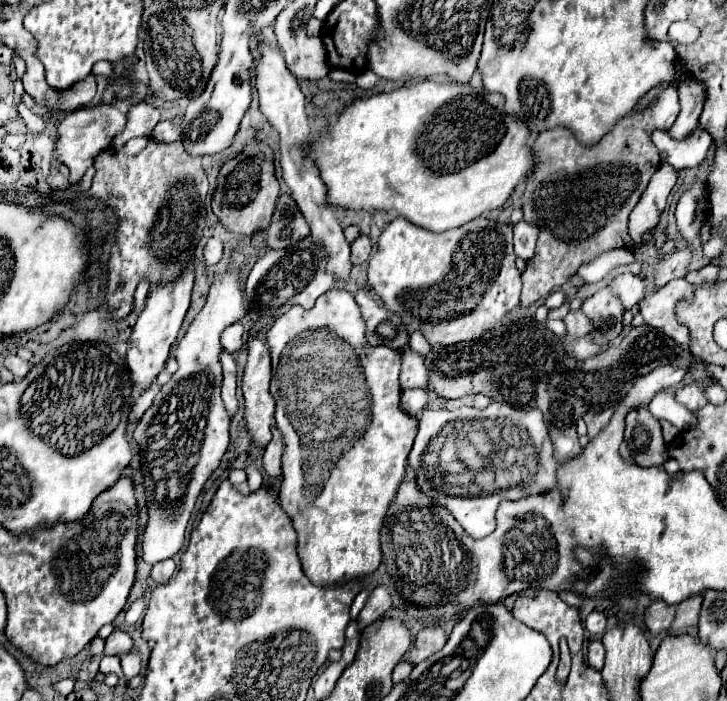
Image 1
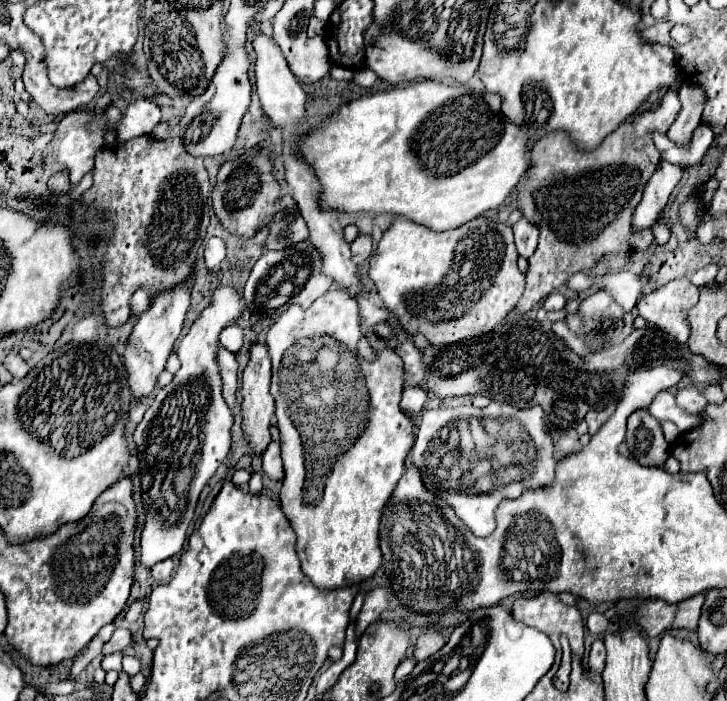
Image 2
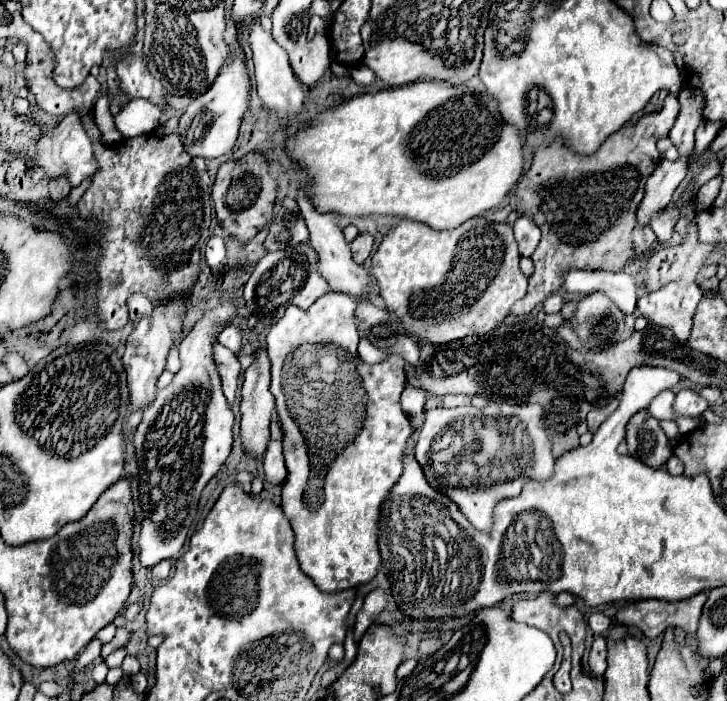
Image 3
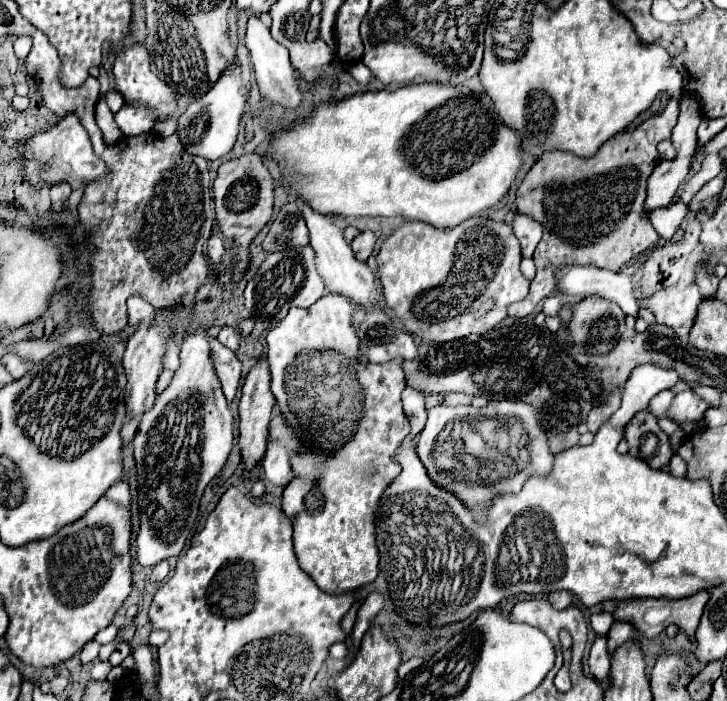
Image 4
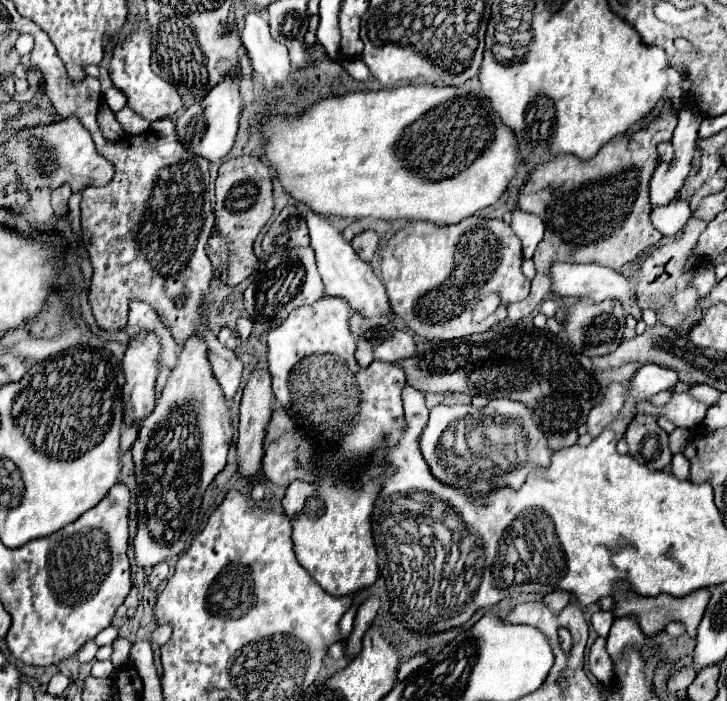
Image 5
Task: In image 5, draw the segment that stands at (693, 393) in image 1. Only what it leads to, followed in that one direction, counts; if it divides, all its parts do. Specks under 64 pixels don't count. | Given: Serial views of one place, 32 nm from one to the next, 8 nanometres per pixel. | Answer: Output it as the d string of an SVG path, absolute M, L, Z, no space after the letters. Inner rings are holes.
M690 392L674 394L668 406L664 406L664 412L660 416L666 416L670 422L674 422L680 428L694 428L698 426L706 416L708 406L700 400L696 400Z

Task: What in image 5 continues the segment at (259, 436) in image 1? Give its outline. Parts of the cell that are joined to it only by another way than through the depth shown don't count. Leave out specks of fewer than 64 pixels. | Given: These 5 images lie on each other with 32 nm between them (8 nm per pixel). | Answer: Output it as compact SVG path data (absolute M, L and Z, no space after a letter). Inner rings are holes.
M268 370L252 372L244 394L240 402L240 426L238 426L238 470L242 476L252 476L260 470L260 462L264 456L264 436L266 436L266 426L272 416L272 406L274 406L274 394L270 390L270 374Z

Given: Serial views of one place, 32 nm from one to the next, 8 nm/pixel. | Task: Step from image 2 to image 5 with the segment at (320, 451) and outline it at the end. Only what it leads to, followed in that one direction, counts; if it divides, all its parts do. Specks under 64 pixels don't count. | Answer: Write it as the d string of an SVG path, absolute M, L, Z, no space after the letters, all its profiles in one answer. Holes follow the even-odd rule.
M324 296L320 298L318 302L314 302L312 306L304 306L304 308L296 308L288 314L288 318L274 330L268 332L268 368L270 368L270 374L272 374L272 392L278 400L278 404L288 412L288 416L294 418L300 418L304 428L308 428L316 440L320 440L320 448L330 448L330 450L324 450L320 452L320 456L314 456L310 462L312 466L308 464L308 468L312 468L314 472L314 480L306 482L306 480L294 480L288 488L286 488L286 494L282 498L282 508L286 512L286 516L290 518L292 522L292 540L294 540L294 552L296 552L296 558L300 562L302 568L306 568L306 572L332 596L346 596L346 594L352 594L356 590L362 590L370 584L376 582L378 578L378 554L376 554L376 546L374 546L374 536L372 536L372 508L374 508L374 502L378 498L378 492L382 490L382 484L386 478L390 478L396 468L388 462L388 458L384 456L384 474L378 476L378 478L370 478L370 480L358 480L354 470L352 468L366 468L370 466L370 462L376 458L376 454L380 450L384 452L390 452L392 448L396 448L396 444L400 442L400 438L404 436L406 432L406 422L404 422L404 412L402 412L402 400L400 400L400 392L402 388L406 386L406 378L404 378L404 370L400 368L398 362L372 362L370 366L362 368L356 358L354 358L354 352L356 352L356 338L352 336L352 330L350 330L350 314L352 314L352 308L348 308L346 300L342 298L336 298L336 296Z

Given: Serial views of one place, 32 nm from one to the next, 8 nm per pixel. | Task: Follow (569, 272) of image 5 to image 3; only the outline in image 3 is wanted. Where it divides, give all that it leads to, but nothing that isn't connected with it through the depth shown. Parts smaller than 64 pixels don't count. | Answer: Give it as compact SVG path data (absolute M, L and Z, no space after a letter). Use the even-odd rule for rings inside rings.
M570 270L564 280L564 288L572 294L604 292L608 298L626 312L634 312L640 284L628 272L596 272L596 270Z

